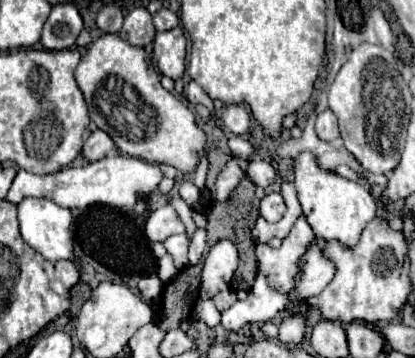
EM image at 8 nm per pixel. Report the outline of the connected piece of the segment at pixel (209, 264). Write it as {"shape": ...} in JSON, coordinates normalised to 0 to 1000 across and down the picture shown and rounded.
{"shape":[[[540,668],[525,673],[496,729],[492,729],[492,751],[487,751],[487,785],[482,785],[482,830],[516,830],[525,813],[549,807],[559,768],[573,746],[573,696],[559,673]]]}

